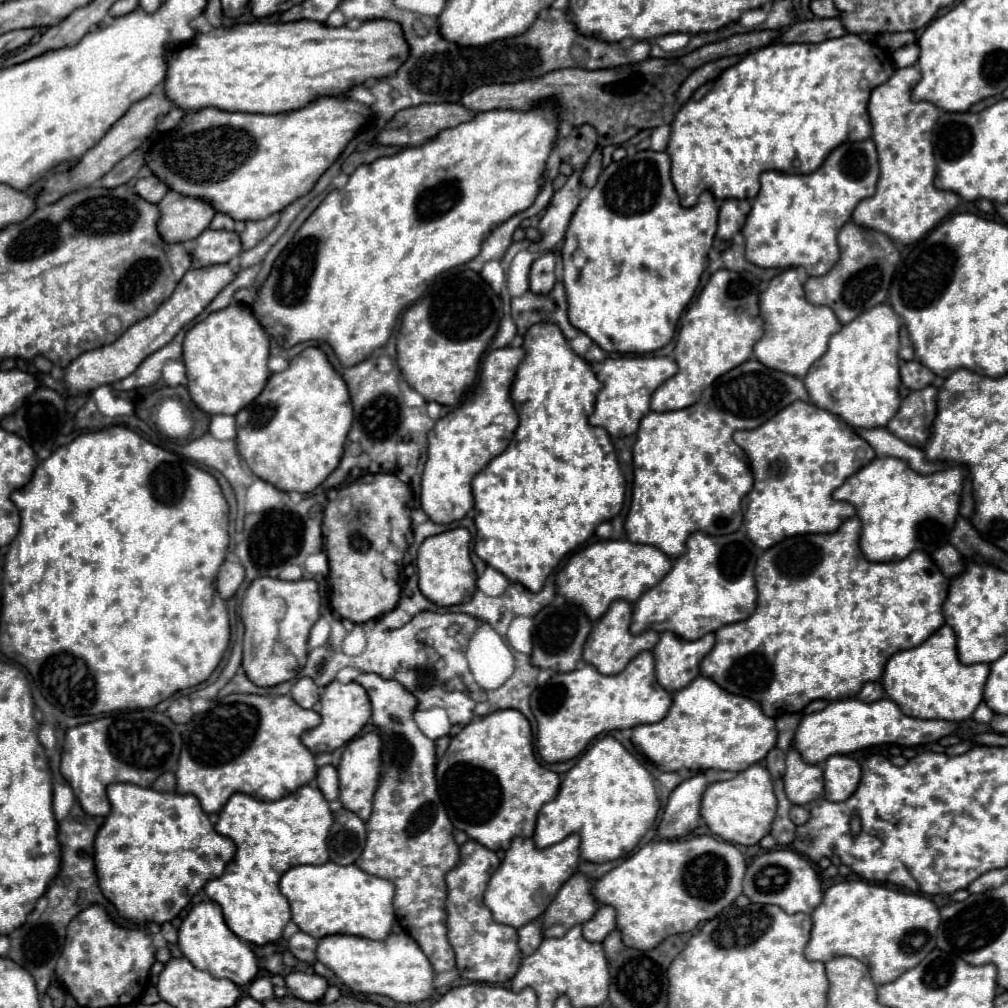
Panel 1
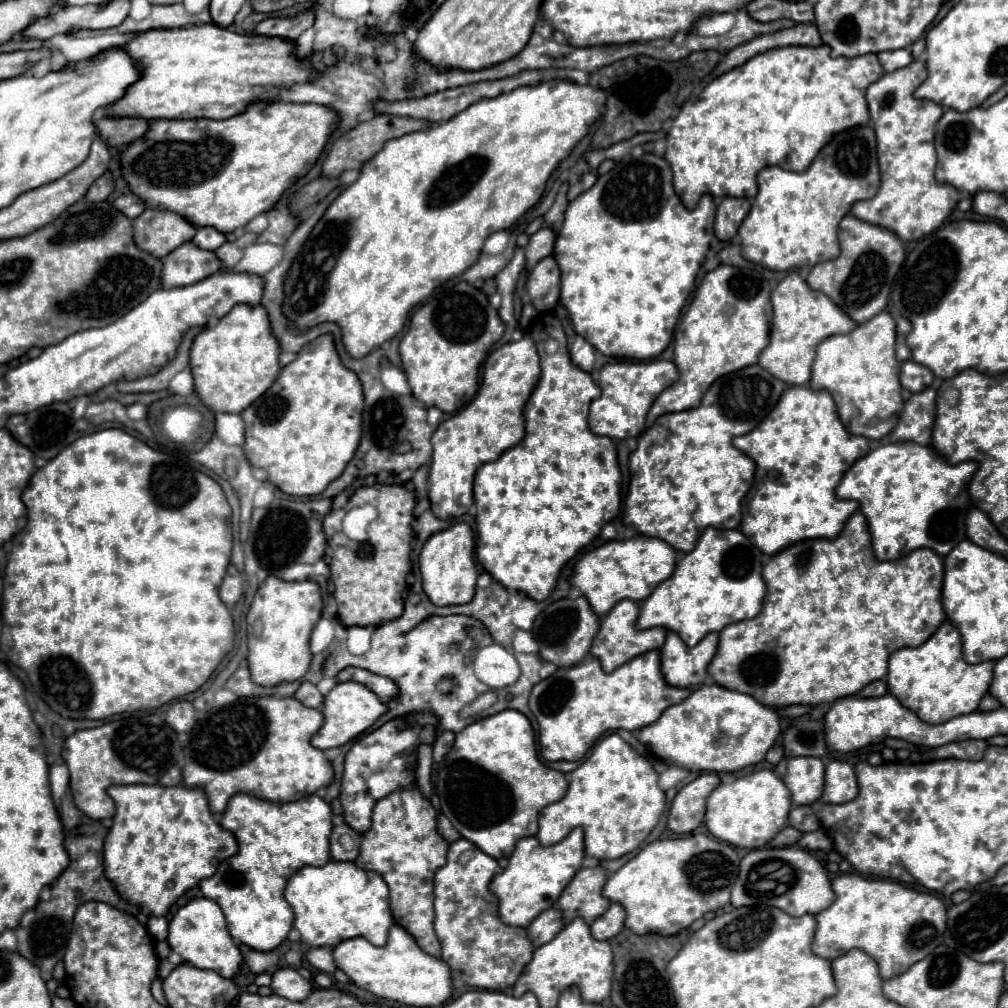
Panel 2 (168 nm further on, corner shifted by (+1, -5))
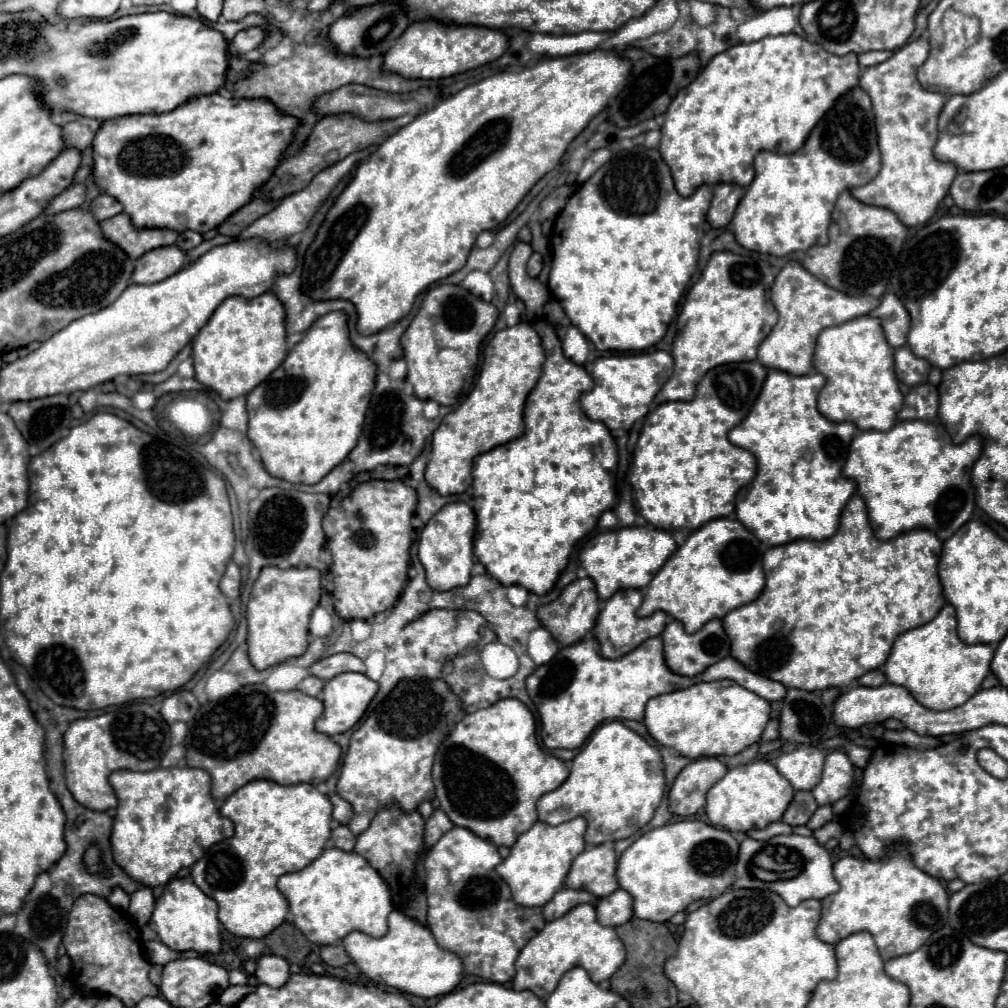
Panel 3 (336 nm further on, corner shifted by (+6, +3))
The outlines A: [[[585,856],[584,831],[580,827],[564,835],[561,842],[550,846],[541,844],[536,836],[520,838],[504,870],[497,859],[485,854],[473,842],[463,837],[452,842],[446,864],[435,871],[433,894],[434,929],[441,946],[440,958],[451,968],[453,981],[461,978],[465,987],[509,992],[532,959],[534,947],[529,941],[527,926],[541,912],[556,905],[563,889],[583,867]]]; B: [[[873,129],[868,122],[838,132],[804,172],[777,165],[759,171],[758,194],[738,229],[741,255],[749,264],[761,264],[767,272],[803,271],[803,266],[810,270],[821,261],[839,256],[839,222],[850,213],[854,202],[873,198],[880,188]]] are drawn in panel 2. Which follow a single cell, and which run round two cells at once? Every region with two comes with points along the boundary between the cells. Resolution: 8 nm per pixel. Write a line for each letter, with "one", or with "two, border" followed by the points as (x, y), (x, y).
A: two, border (502, 871), (489, 882), (489, 889), (497, 898), (498, 915), (508, 925), (526, 927)
B: one

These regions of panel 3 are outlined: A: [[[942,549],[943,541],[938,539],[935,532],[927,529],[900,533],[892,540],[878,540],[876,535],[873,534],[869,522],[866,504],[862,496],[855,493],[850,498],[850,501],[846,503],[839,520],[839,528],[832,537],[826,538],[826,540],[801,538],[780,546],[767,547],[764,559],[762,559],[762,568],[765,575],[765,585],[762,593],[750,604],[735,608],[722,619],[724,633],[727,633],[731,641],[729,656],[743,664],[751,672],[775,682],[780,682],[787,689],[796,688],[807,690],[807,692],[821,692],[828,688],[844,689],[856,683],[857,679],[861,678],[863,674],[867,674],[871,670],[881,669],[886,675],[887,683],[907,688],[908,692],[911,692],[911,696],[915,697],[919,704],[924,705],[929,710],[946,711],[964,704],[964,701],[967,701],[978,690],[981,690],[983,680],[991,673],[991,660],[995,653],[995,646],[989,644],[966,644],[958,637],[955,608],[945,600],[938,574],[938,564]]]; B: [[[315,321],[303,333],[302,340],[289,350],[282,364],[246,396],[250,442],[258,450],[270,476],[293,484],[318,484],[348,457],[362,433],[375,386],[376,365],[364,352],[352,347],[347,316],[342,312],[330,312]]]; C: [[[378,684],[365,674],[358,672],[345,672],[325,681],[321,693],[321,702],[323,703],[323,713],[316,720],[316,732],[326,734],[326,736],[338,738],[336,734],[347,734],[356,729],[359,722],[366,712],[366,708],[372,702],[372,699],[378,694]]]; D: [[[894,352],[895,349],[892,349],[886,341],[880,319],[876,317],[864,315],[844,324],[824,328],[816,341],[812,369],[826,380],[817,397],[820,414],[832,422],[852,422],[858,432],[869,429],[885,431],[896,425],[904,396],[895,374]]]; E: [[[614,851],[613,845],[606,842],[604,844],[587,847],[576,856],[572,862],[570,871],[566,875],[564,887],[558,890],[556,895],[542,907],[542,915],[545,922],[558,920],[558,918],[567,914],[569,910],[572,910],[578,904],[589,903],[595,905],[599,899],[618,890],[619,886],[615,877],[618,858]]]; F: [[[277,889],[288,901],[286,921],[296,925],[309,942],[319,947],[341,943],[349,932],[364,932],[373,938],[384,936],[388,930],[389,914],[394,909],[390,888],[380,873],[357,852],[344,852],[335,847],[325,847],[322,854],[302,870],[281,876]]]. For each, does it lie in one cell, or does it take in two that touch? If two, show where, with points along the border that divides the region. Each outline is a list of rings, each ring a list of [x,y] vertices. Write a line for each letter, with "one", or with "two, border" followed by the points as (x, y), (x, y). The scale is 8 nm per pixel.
A: two, border (946, 602), (931, 619), (917, 627), (900, 633), (894, 639), (881, 668)
B: one
C: one
D: one
E: two, border (564, 887), (583, 889), (590, 892), (597, 900)
F: one

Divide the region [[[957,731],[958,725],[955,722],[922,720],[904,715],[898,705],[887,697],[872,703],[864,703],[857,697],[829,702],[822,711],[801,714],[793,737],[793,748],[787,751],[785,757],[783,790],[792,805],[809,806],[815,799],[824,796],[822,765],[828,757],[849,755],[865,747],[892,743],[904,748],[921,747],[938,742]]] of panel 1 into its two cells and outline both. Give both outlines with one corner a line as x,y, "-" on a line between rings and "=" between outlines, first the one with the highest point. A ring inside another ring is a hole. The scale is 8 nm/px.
855,697
829,702
822,711
801,714
793,737
793,749
806,763
822,766
832,755
849,755
865,747
892,743
904,748
916,748
938,742
957,731
958,725
955,722
922,720
904,715
890,698
864,703
=
793,748
785,757
783,790
792,805
809,806
824,796
822,766
806,763

